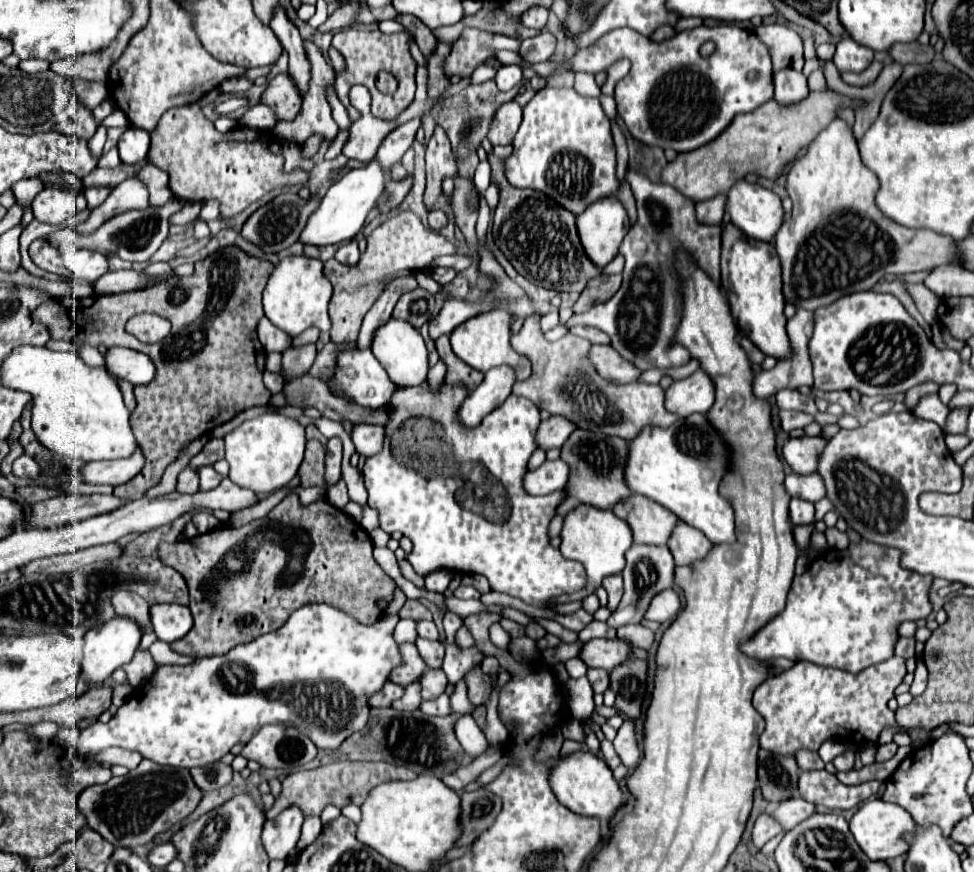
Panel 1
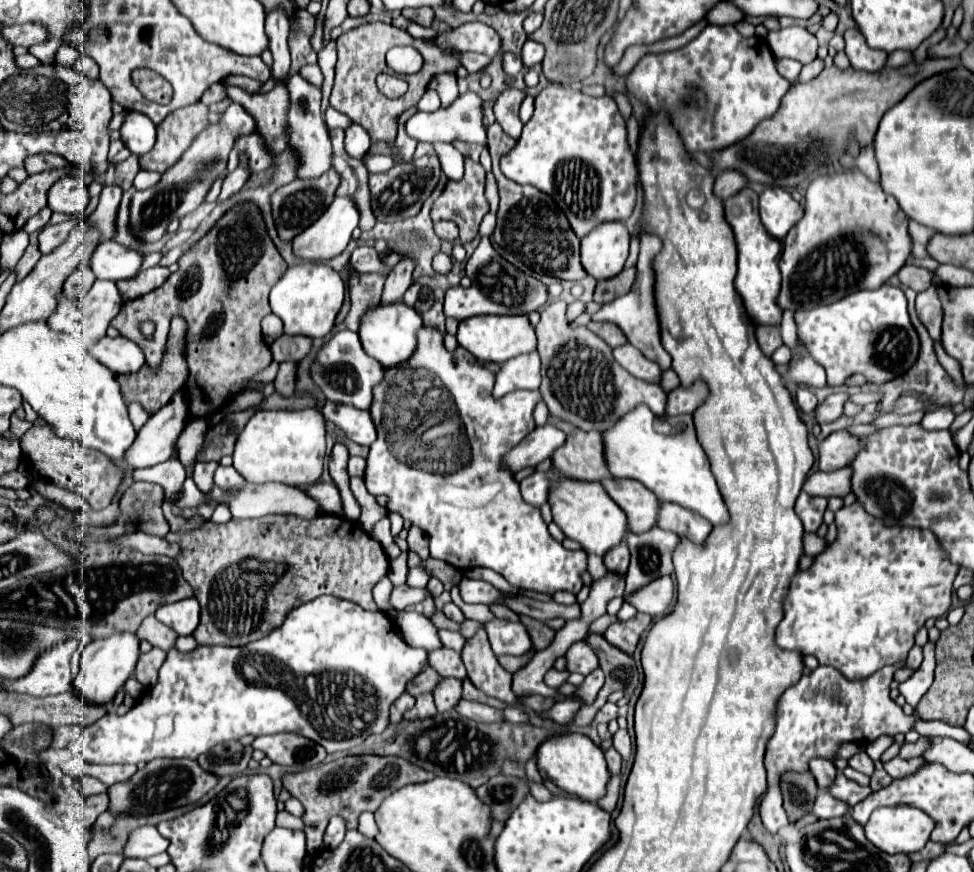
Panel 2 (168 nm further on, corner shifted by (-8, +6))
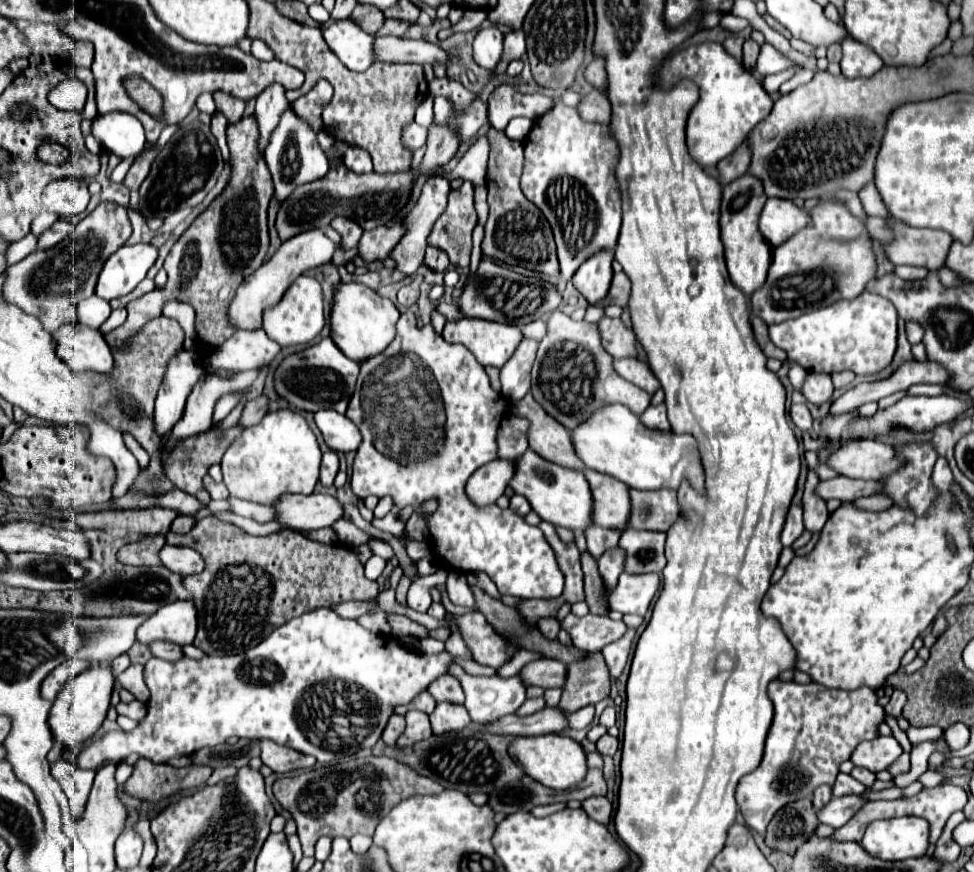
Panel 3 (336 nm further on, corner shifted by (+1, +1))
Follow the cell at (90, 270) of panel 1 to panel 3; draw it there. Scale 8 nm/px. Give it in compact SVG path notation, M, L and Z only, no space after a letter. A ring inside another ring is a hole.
M151 243L123 245L109 261L103 265L103 271L97 281L97 297L111 301L131 293L153 267L159 249Z

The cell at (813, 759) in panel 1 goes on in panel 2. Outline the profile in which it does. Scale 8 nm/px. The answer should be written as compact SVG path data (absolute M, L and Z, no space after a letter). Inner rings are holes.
M812 758L810 772L814 774L818 788L826 790L830 786L830 780L834 780L834 776L836 776L836 766L828 758Z

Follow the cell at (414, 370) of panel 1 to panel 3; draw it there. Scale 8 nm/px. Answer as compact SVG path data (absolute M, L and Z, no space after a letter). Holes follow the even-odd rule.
M339 283L333 291L331 339L353 361L363 361L363 357L373 357L381 353L381 349L385 349L389 341L393 341L397 319L397 307L363 283Z

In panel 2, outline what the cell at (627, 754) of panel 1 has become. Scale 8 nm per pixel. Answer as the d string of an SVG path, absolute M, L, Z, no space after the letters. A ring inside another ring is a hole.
M618 730L618 732L612 736L612 740L614 740L614 746L616 746L616 750L622 754L624 760L628 760L628 758L634 754L634 744L632 744L632 740L630 740L628 730Z

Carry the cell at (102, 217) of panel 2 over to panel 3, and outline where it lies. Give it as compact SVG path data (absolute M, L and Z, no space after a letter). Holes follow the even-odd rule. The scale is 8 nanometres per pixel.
M99 203L93 213L79 221L79 225L61 245L47 251L33 251L23 261L7 269L7 279L3 285L5 301L37 317L43 323L43 329L49 333L65 323L77 323L79 301L95 293L103 263L127 243L129 235L131 223L127 209L115 203Z

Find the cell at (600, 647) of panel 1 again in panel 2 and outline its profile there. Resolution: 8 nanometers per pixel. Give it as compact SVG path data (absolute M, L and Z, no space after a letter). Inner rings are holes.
M586 640L572 644L566 658L568 658L568 672L580 672L586 676L598 668L598 654Z

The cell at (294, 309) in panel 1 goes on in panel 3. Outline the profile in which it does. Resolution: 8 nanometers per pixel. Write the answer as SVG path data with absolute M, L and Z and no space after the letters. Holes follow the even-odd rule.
M309 275L297 277L295 283L283 295L283 299L275 307L267 309L263 315L263 329L267 337L279 343L281 347L305 345L313 341L321 333L323 327L325 327L325 307L323 307L323 297L321 297L321 285Z

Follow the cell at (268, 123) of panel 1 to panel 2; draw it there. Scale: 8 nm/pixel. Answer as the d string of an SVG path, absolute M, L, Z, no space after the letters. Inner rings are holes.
M234 102L222 114L222 120L218 124L210 124L210 128L206 128L206 132L202 132L186 150L186 156L182 156L182 160L178 160L174 168L162 174L162 180L156 186L148 190L136 190L130 200L130 230L136 236L136 240L158 242L166 234L170 220L182 218L196 210L202 204L206 192L210 190L214 178L220 172L224 172L234 140L240 134L252 132L256 132L256 120L240 104Z

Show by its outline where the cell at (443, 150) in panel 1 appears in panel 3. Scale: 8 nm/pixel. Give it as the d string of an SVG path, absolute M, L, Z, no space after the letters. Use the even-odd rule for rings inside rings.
M463 181L463 185L459 189L449 193L447 209L435 221L427 243L445 251L453 267L469 267L469 257L471 257L471 247L473 247L471 245L471 231L475 225L477 225L477 213L473 207L473 185L469 181Z

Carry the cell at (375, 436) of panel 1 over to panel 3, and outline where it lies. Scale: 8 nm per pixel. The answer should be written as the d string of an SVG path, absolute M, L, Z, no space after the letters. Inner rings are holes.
M321 409L315 413L315 425L323 433L323 439L333 451L355 451L361 443L361 435L357 425L349 421L341 413L333 413L333 409Z

